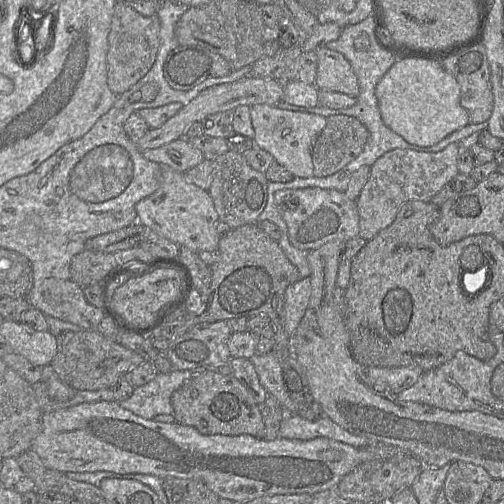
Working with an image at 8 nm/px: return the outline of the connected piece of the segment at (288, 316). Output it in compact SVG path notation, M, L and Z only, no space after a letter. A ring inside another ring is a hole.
M309 277L301 278L291 284L284 294L284 327L291 336L298 327L308 308L311 296Z

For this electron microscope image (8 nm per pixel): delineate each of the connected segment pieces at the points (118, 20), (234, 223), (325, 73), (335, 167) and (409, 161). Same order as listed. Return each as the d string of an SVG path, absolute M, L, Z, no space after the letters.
M117 2L112 16L107 55L108 85L119 96L129 90L152 68L160 45L158 15L143 16L127 2Z
M228 150L214 161L214 175L208 190L220 221L232 229L258 223L258 217L267 203L268 181L265 173L253 169L242 154Z
M326 46L318 47L315 52L318 58L316 87L357 98L358 80L349 61L341 53Z
M331 115L312 148L315 177L335 174L356 159L362 152L369 131L361 121L352 116Z
M451 143L439 152L393 149L386 152L370 168L370 176L356 200L359 213L359 236L373 239L395 220L400 208L409 201L429 202L459 174L460 144Z

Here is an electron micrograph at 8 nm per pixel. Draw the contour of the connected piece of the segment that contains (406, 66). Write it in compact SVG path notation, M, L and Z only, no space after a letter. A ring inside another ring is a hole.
M396 60L377 84L375 94L384 124L410 144L420 147L435 145L469 123L469 115L461 105L460 86L457 80L441 63L435 61Z

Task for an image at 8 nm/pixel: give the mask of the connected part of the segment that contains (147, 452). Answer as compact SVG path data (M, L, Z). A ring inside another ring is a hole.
M115 400L81 403L42 413L41 430L32 441L30 449L38 454L47 468L63 473L108 471L118 474L148 474L161 479L176 477L200 480L220 498L232 502L244 502L273 495L314 495L325 490L337 489L345 475L358 465L376 459L373 451L326 437L311 440L278 437L274 440L265 440L248 434L204 435L192 426L142 418L122 408Z

